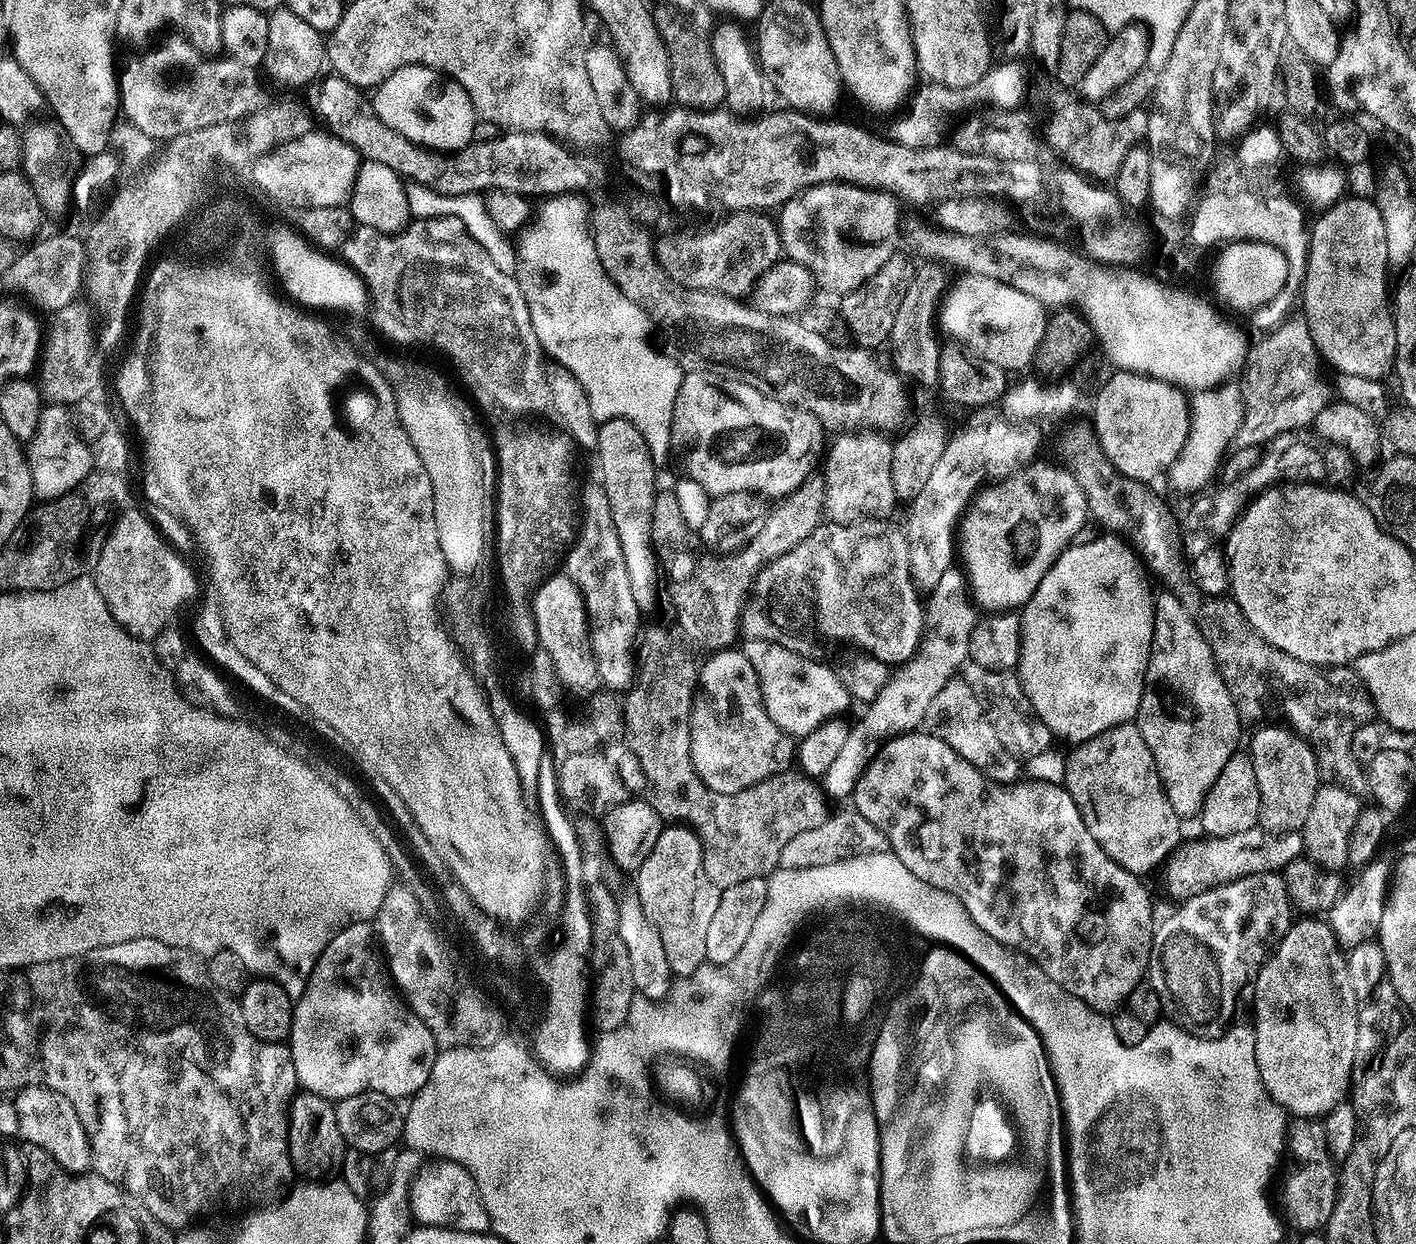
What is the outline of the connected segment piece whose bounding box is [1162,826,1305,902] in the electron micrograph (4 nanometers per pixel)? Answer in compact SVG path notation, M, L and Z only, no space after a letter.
M1257 826L1246 830L1242 834L1210 836L1199 839L1185 839L1179 848L1174 849L1171 856L1162 865L1164 888L1176 899L1176 902L1190 900L1194 896L1199 896L1201 892L1207 892L1210 888L1217 888L1219 884L1228 884L1231 880L1237 880L1243 876L1253 876L1263 872L1280 872L1287 864L1301 859L1305 855L1304 837L1300 832L1281 832L1277 834Z

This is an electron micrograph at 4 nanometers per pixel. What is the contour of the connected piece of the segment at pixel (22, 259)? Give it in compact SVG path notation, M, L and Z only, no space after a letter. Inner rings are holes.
M48 236L45 240L39 240L27 245L28 252L21 251L17 255L14 266L6 270L2 284L8 288L17 288L22 295L29 296L37 309L46 308L50 312L64 307L67 309L80 284L82 288L86 276L88 250L85 241L76 236Z

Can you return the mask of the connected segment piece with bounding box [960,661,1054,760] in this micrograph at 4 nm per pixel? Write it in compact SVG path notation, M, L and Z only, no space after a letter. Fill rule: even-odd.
M968 661L960 672L962 679L984 701L985 712L991 720L991 726L997 731L1002 746L1013 757L1027 760L1051 749L1054 742L1053 734L1033 710L1020 677L1015 671L986 670L984 666L978 666L977 663Z

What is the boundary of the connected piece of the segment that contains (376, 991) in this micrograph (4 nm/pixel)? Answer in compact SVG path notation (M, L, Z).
M368 922L346 926L317 958L302 998L294 1002L290 1047L297 1085L303 1091L325 1096L333 1102L363 1092L411 1098L419 1088L426 1086L426 1078L435 1072L438 1055L434 1034L430 1034L422 1018L413 1014L393 984L378 947L378 937Z

